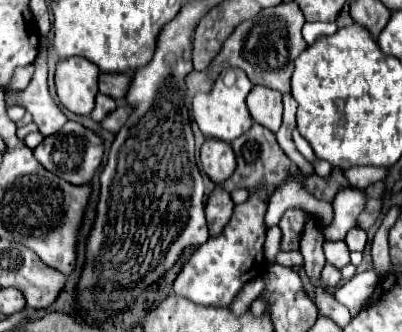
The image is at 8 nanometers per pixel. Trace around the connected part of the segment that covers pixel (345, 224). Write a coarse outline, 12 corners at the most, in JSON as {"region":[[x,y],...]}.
{"region":[[343,189],[333,201],[335,219],[323,229],[327,241],[345,239],[358,227],[365,195]]}

